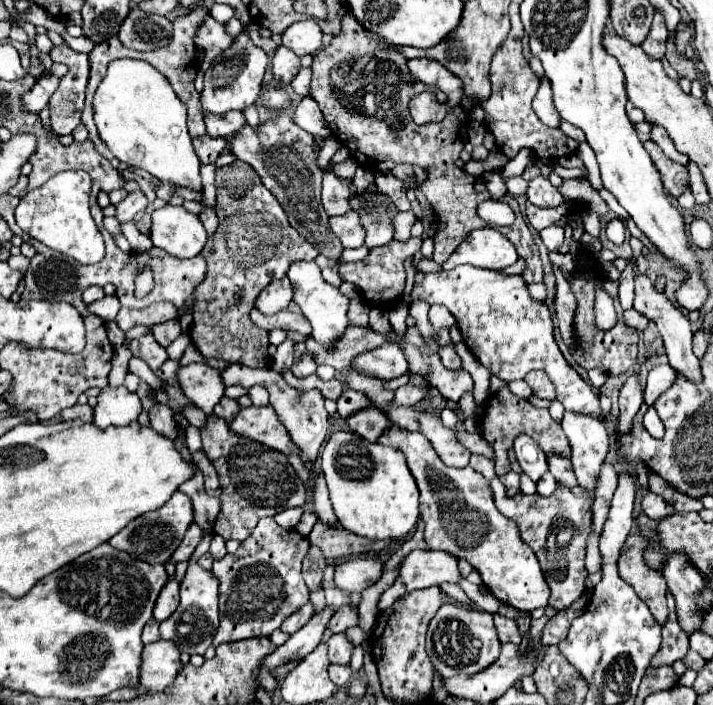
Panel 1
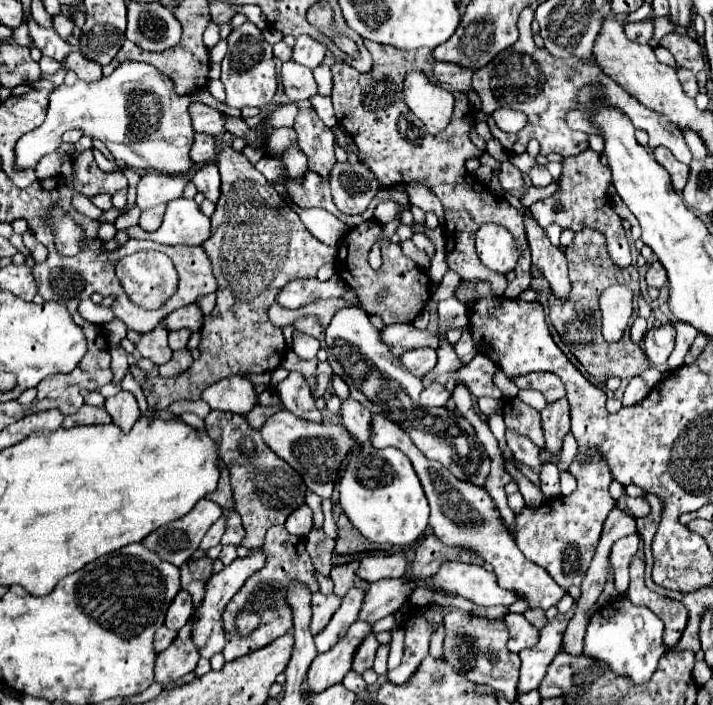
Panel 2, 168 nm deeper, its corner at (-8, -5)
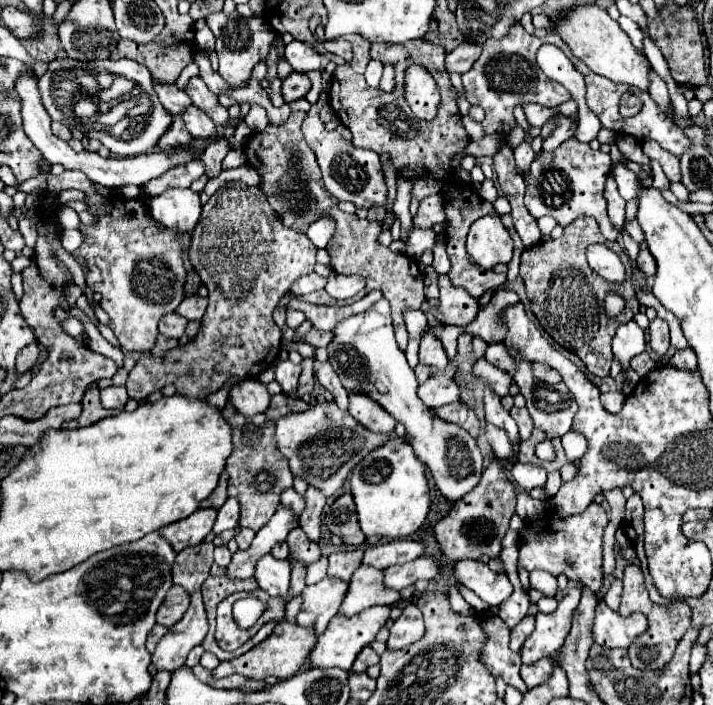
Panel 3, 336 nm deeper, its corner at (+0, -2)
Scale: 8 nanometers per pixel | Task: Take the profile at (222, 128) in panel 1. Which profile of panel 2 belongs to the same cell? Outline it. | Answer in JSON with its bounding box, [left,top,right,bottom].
[188,103,226,137]

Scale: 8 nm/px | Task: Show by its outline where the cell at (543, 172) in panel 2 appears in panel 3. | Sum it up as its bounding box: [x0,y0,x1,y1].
[514,142,534,172]

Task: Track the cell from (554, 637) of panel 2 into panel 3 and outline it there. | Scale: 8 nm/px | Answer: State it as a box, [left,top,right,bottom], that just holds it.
[520,588,580,664]

